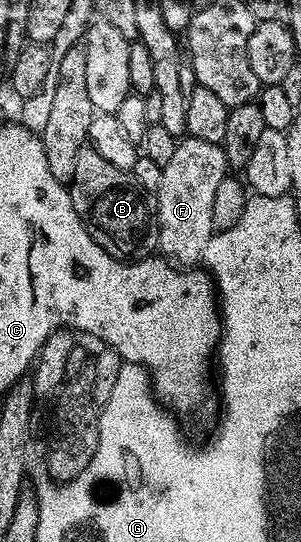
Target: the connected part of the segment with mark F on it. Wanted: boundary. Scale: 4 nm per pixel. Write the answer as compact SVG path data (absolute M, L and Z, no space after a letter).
M184 137L177 142L174 157L161 168L161 184L155 191L158 205L158 251L169 263L192 269L203 260L206 241L214 234L214 196L230 168L219 143Z

